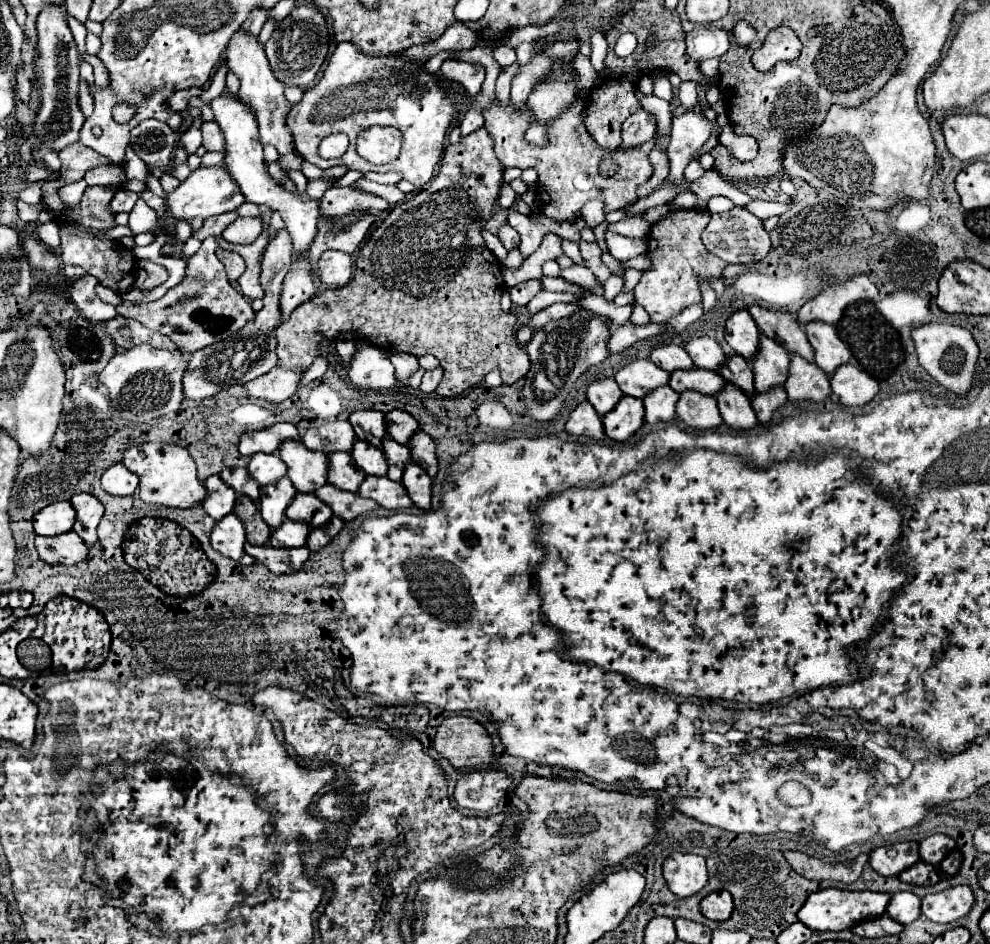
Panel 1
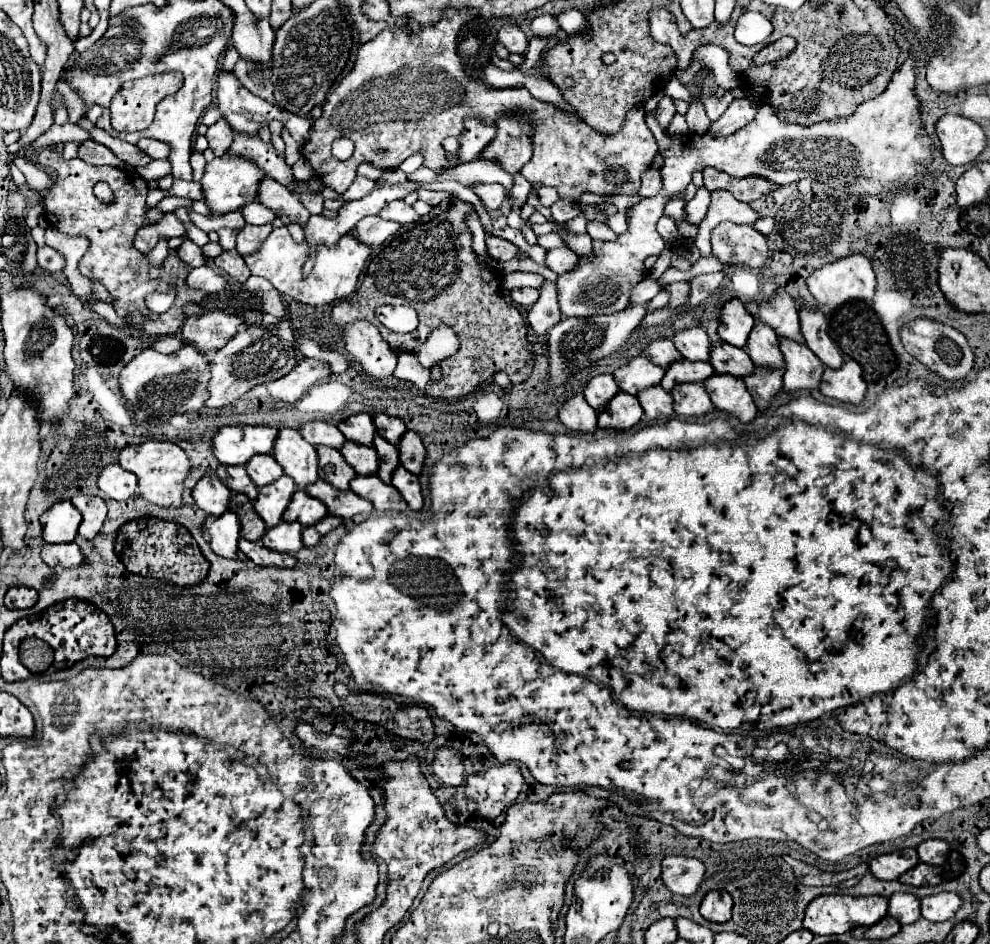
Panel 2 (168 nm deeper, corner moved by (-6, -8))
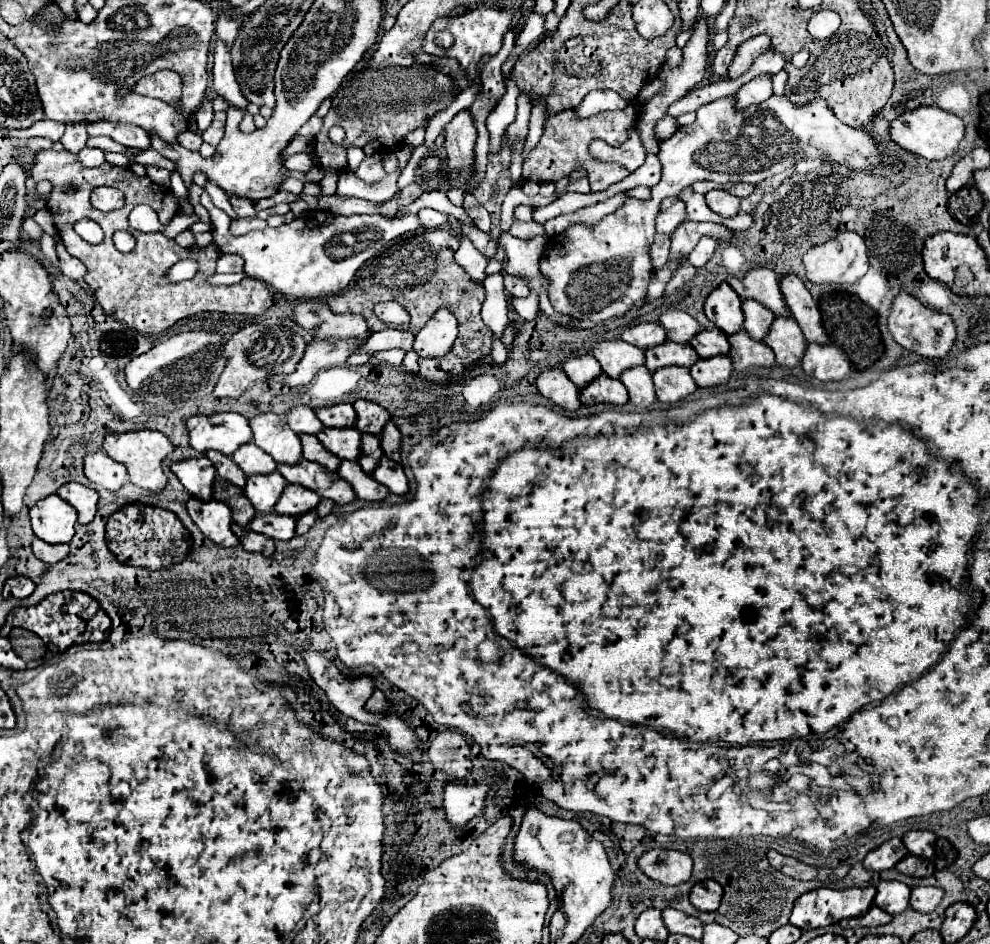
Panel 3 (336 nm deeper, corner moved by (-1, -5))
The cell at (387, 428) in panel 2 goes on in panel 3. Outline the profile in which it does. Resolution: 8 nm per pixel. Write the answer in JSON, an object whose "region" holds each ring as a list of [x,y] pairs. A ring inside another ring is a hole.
{"region":[[[356,400],[354,410],[356,410],[356,416],[358,416],[356,428],[362,434],[368,432],[368,434],[380,436],[384,426],[390,422],[390,414],[382,406],[378,406],[374,402],[368,402],[368,400]]]}

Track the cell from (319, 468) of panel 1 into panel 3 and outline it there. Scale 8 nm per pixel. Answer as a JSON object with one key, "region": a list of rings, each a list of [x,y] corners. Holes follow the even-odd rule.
{"region":[[[262,414],[250,420],[252,442],[274,458],[276,464],[298,464],[302,460],[302,444],[290,430],[284,416]]]}

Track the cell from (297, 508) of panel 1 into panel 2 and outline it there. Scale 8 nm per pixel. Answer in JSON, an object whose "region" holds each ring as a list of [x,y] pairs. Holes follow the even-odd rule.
{"region":[[[299,489],[291,497],[291,503],[289,503],[287,511],[283,513],[283,519],[285,521],[297,521],[297,523],[307,527],[307,525],[319,523],[325,515],[327,515],[327,507],[319,499],[307,495],[305,491]]]}

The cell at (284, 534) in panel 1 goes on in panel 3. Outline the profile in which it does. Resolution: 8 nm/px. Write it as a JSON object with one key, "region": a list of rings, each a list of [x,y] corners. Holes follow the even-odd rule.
{"region":[[[270,512],[266,516],[258,514],[254,518],[254,524],[250,524],[250,530],[264,534],[272,540],[290,540],[290,538],[294,538],[294,526],[296,526],[296,520],[292,516],[282,516],[282,514]]]}

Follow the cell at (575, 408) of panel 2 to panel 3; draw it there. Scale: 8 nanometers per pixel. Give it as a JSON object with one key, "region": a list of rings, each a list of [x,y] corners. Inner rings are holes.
{"region":[[[552,368],[542,372],[536,384],[544,398],[548,398],[552,404],[560,406],[566,412],[576,412],[582,406],[580,392],[574,388],[574,384],[570,384],[568,376],[562,370]]]}

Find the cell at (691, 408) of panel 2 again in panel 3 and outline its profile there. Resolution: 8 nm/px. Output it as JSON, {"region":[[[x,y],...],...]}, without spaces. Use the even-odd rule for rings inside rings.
{"region":[[[670,366],[654,372],[654,386],[658,400],[664,404],[676,404],[688,398],[690,394],[694,394],[698,388],[694,384],[694,378],[690,376],[690,370],[678,366]]]}

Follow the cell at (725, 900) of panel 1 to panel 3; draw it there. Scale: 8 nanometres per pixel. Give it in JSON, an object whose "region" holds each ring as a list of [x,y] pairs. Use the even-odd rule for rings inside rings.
{"region":[[[706,880],[702,884],[696,884],[690,892],[690,902],[700,910],[700,912],[714,912],[720,906],[722,900],[722,886],[714,880]]]}

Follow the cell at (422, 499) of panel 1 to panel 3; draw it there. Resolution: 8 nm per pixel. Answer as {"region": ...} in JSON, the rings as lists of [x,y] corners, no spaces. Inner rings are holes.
{"region":[[[384,456],[372,476],[380,484],[384,484],[392,494],[398,494],[398,496],[408,494],[408,478],[404,474],[404,468],[400,464],[396,464],[394,460]]]}

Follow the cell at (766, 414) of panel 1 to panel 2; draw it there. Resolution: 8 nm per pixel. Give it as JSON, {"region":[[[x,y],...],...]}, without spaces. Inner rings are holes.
{"region":[[[755,367],[751,375],[745,375],[743,381],[749,389],[749,393],[755,399],[755,405],[759,411],[765,411],[769,401],[775,397],[775,393],[783,387],[783,369],[773,369],[773,367]]]}

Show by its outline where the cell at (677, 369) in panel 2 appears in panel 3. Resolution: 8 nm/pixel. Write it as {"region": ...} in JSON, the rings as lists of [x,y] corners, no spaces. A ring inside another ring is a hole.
{"region":[[[668,340],[666,344],[660,344],[658,348],[646,350],[646,364],[644,366],[654,374],[656,370],[668,368],[668,366],[690,368],[698,360],[700,360],[700,356],[694,352],[694,348],[682,346],[682,344],[674,344],[674,342]]]}

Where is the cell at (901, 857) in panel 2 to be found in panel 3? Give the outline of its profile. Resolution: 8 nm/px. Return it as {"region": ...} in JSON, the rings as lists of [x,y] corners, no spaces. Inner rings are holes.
{"region":[[[892,838],[892,840],[884,842],[880,848],[872,850],[864,858],[864,868],[872,870],[872,872],[890,870],[890,868],[894,868],[906,856],[908,856],[908,852],[906,852],[906,846],[902,844],[902,840],[900,838]]]}

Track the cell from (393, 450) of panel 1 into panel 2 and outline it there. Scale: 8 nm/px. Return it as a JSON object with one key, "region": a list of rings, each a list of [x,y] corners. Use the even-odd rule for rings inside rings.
{"region":[[[375,435],[375,443],[373,443],[377,455],[379,455],[379,471],[377,471],[377,477],[383,481],[383,483],[391,483],[391,473],[395,471],[395,467],[399,465],[399,453],[397,453],[397,447],[387,443],[383,437]]]}

